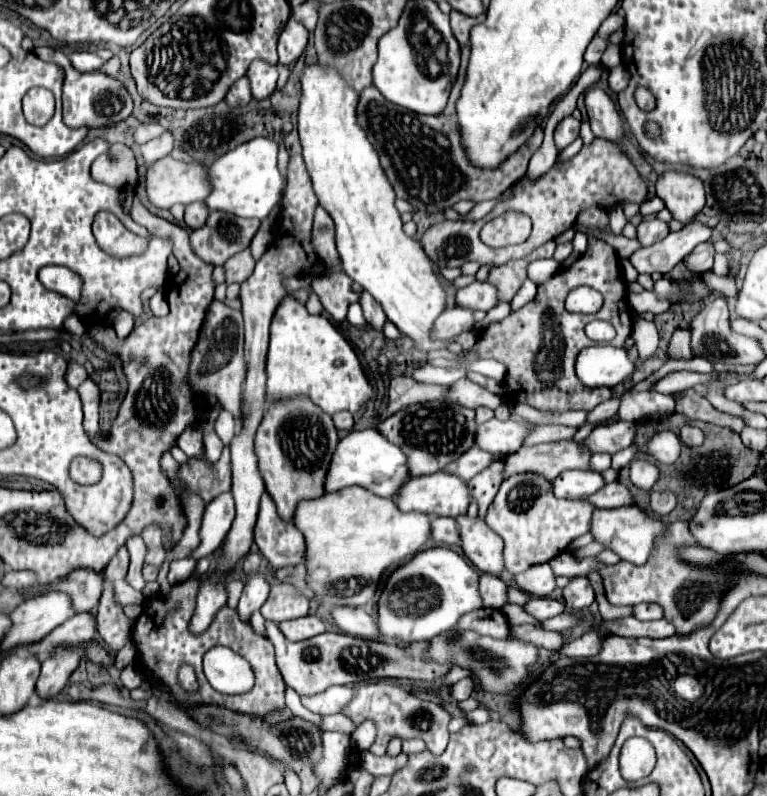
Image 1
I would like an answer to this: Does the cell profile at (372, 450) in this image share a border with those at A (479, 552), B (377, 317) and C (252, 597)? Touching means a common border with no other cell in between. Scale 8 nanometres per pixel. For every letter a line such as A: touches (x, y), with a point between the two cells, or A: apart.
A: apart
B: apart
C: apart

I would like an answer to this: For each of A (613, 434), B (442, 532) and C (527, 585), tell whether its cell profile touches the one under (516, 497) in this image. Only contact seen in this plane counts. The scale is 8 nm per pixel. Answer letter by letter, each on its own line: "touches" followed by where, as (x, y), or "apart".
A: apart
B: apart
C: touches (530, 566)

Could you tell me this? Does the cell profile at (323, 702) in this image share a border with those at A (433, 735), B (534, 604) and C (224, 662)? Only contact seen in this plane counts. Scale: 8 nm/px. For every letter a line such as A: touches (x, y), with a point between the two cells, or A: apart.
A: touches (350, 700)
B: apart
C: apart

